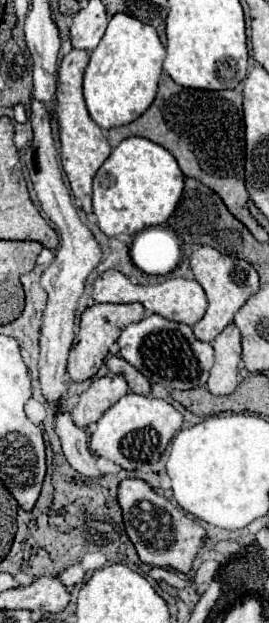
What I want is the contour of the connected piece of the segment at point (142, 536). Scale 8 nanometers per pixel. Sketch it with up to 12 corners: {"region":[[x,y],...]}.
{"region":[[142,479],[118,483],[148,567],[190,573],[206,531]]}

